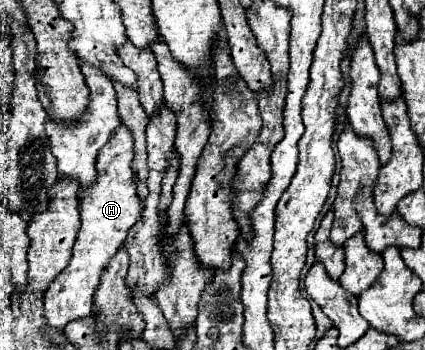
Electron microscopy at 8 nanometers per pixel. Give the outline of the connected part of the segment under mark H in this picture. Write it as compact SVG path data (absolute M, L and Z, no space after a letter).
M120 126L116 128L116 134L110 140L112 142L108 142L98 154L96 184L80 194L82 226L74 242L72 258L44 294L44 318L48 320L48 326L60 332L64 332L68 322L92 316L92 298L100 284L100 276L108 266L108 262L112 260L112 256L116 256L116 252L122 248L128 230L136 224L142 212L140 198L136 196L134 174L130 168L134 156L132 134L128 132L126 126Z

